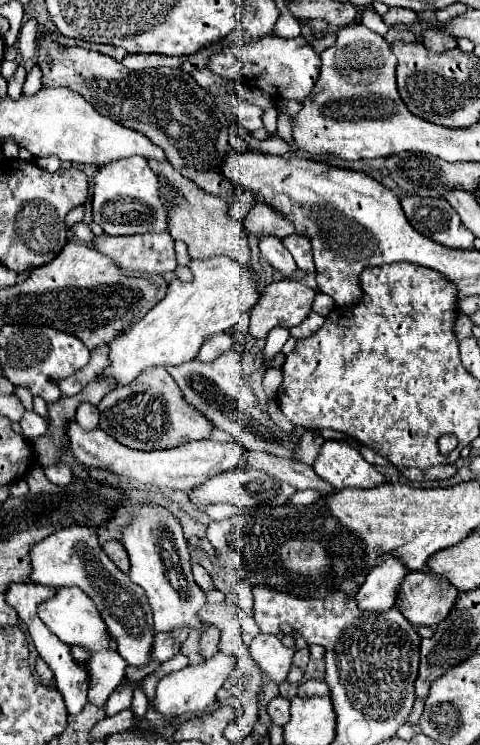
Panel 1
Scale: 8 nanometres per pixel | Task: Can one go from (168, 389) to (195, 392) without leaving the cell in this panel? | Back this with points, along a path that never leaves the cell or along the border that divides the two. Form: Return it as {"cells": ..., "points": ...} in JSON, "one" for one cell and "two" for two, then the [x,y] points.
{"cells":"two","points":[[167,369],[168,374],[176,381],[186,400],[194,408],[202,412],[204,416],[207,416],[208,420],[214,423],[215,428]]}

